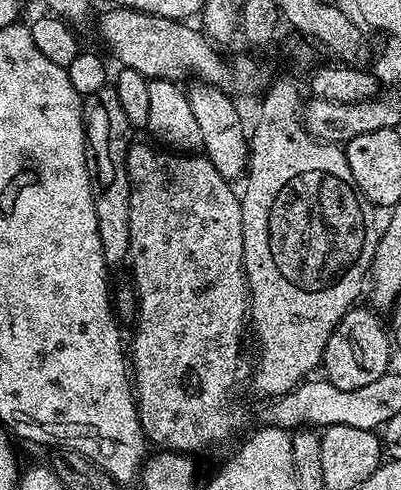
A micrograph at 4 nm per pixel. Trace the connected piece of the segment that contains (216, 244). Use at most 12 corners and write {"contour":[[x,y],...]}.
{"contour":[[129,147],[131,381],[150,443],[245,422],[230,179]]}

